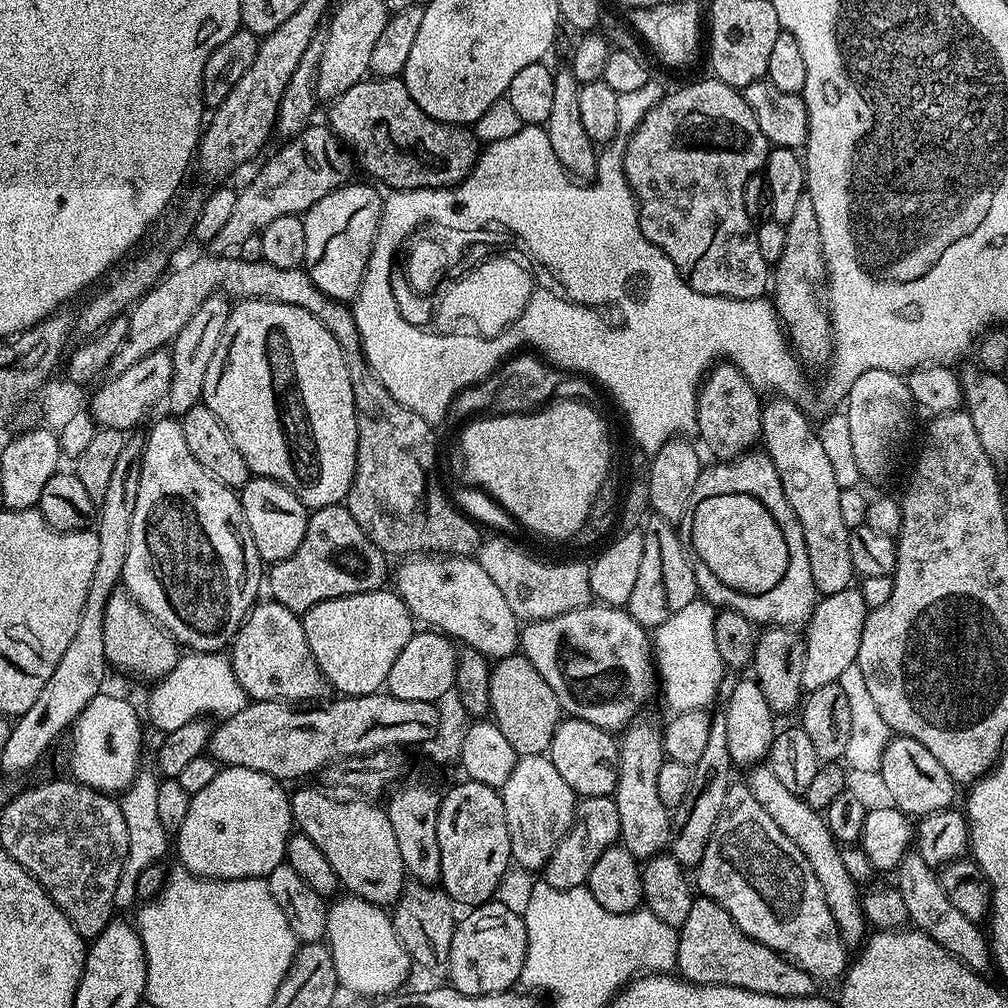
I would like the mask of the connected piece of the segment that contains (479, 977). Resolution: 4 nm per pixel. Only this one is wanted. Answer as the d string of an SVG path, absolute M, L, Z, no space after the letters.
M493 898L487 904L478 904L471 909L468 917L461 919L454 930L454 938L450 942L450 958L446 969L447 983L467 996L485 996L498 994L517 987L522 966L526 962L526 926L523 915L516 912L508 904L503 904L500 898Z

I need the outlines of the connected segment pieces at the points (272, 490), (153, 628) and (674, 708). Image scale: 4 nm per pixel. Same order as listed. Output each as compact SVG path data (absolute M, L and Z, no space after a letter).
M258 476L249 479L239 489L238 495L246 526L250 526L250 538L254 538L254 546L258 546L258 554L265 565L271 566L279 560L290 558L290 554L302 546L310 512L286 485Z
M124 590L114 591L106 602L102 642L106 645L106 658L113 669L133 668L136 672L145 672L148 676L156 676L155 678L170 674L182 655L181 645L147 612L143 612L139 604Z
M697 598L682 610L670 614L666 622L662 622L654 630L654 668L658 673L658 688L664 691L664 700L668 703L669 713L685 712L686 710L707 709L708 703L716 696L720 688L720 679L726 675L722 658L718 654L718 645L714 642L714 618L717 609L708 600Z

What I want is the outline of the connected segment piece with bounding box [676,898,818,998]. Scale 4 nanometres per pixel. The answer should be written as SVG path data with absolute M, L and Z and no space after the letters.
M693 899L690 914L678 929L676 941L676 968L691 984L721 984L786 998L817 995L818 981L810 973L802 972L797 964L770 950L770 946L762 946L754 938L742 934L730 914L713 900Z

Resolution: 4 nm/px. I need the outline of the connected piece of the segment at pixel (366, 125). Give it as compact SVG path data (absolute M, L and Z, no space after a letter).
M381 76L379 78L365 78L359 80L354 86L350 86L350 90L346 90L337 96L335 100L331 101L330 107L332 108L328 112L327 123L330 125L336 137L340 139L340 143L352 153L355 163L364 167L364 172L371 178L377 185L385 184L385 189L388 190L414 190L415 188L443 188L445 186L451 186L454 184L462 183L468 175L471 174L472 168L476 164L476 157L478 155L478 141L476 139L476 133L471 127L461 126L458 124L443 124L438 122L434 118L430 118L423 110L418 106L418 102L414 102L410 98L408 88L405 86L403 79L400 76Z

